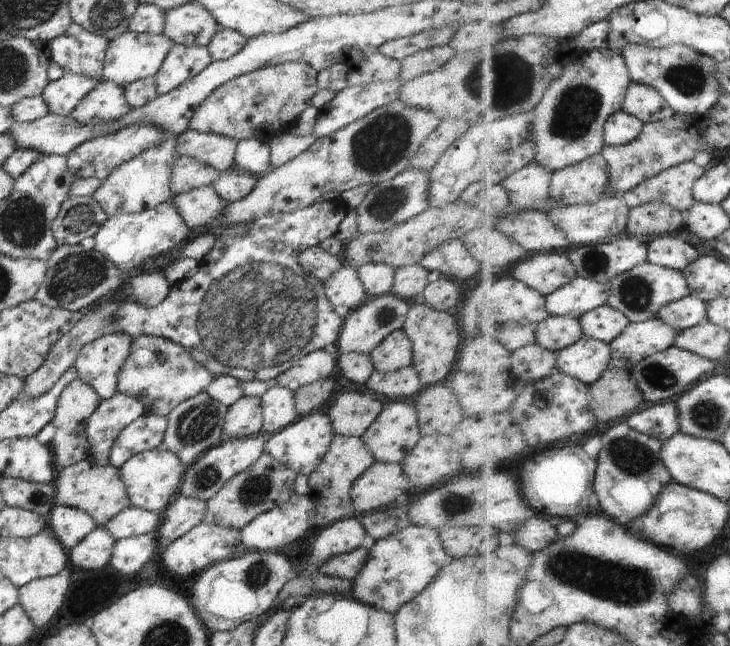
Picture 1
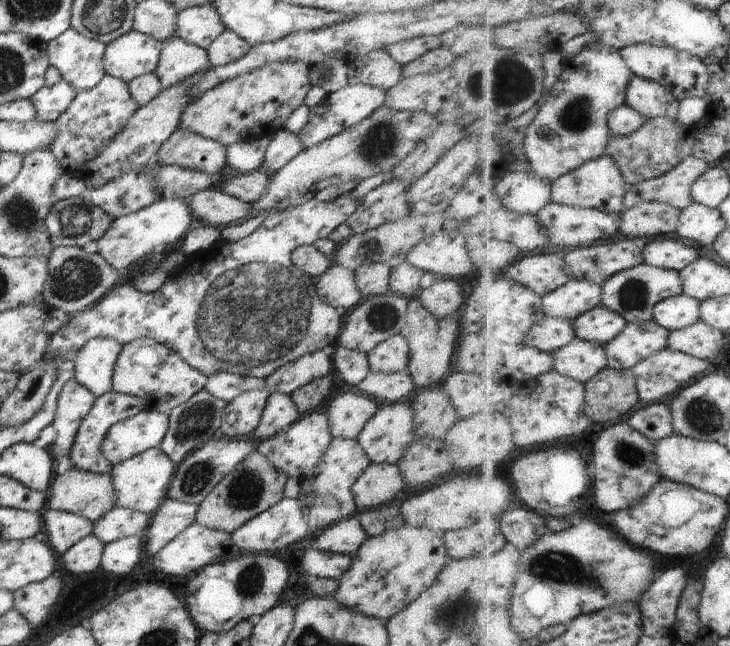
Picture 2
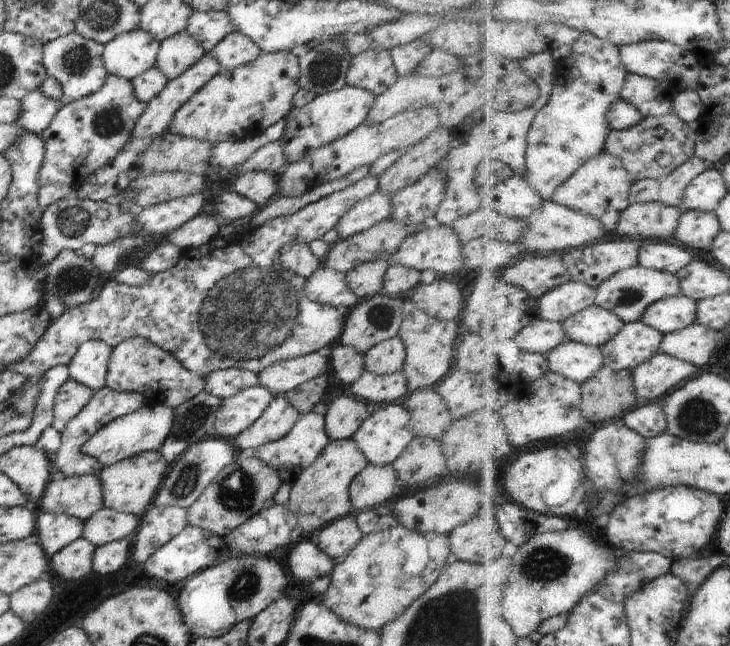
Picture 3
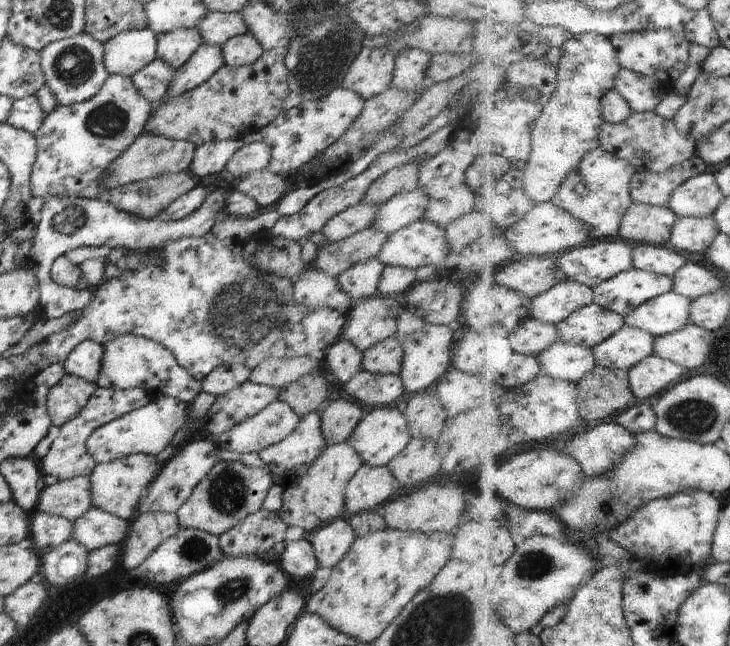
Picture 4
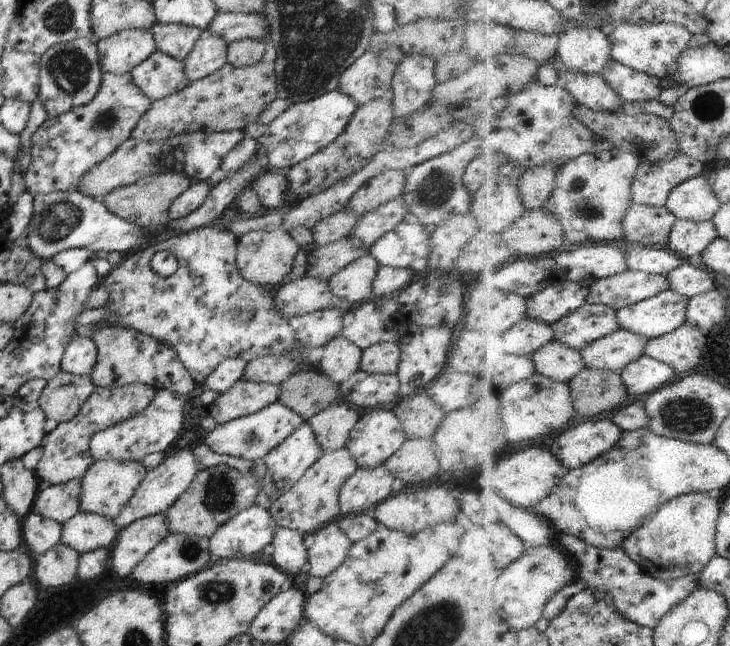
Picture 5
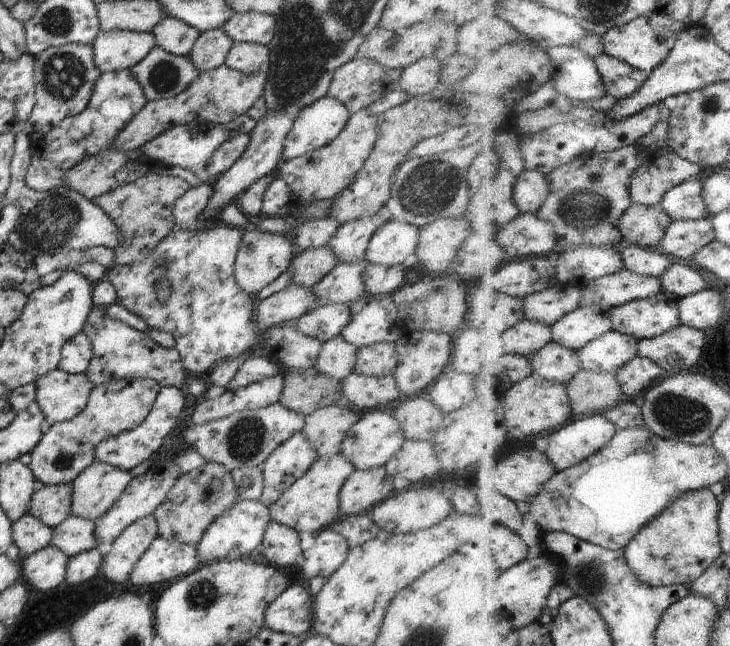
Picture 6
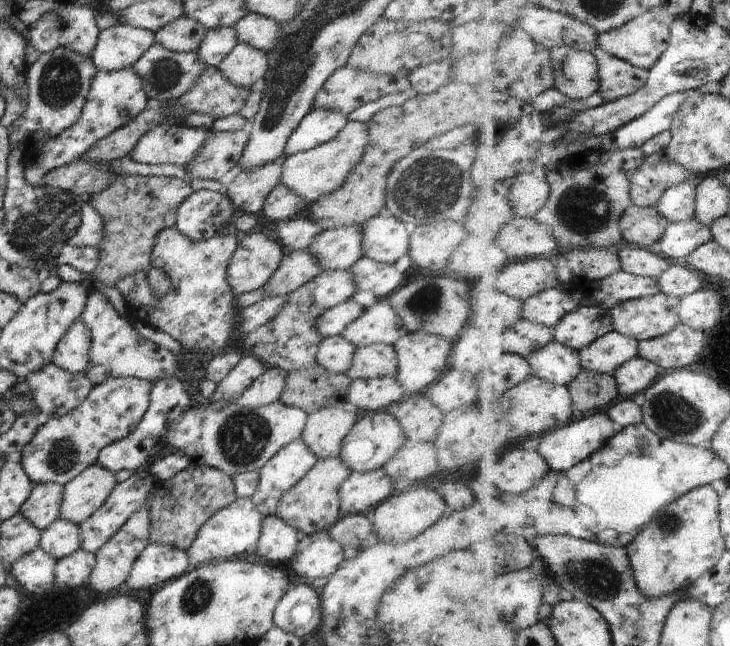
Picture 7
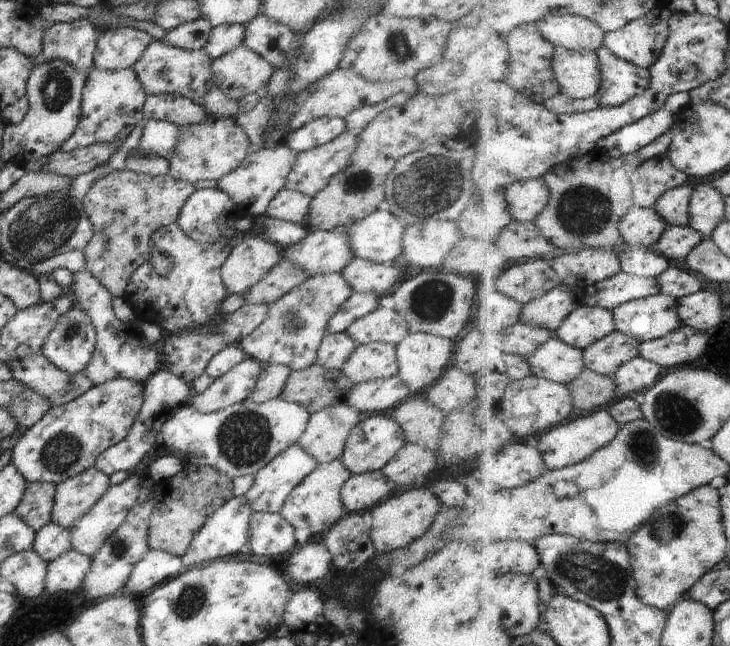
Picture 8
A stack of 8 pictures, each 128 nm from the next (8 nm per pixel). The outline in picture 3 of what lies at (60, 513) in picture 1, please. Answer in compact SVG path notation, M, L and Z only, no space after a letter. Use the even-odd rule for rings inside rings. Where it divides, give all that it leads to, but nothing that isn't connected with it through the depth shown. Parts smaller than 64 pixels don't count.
M36 512L38 543L48 558L71 542L79 539L84 530L84 521L67 514Z

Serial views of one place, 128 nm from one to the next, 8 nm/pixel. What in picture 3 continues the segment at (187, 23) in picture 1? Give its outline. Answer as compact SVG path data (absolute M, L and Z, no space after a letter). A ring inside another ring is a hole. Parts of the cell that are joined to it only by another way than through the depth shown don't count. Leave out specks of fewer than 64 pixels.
M194 11L185 31L210 53L216 44L233 33L234 28L226 11Z

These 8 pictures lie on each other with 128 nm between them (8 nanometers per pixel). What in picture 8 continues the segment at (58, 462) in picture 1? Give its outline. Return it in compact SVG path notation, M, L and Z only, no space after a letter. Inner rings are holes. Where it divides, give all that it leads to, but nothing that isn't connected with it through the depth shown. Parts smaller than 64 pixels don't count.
M32 353L28 357L12 359L7 365L14 379L50 399L55 406L82 396L93 386L84 373L64 372L42 354Z

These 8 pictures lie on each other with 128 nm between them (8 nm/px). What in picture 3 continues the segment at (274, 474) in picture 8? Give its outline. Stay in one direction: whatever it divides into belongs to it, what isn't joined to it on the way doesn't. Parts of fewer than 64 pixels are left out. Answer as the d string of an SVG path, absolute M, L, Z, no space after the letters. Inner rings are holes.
M316 409L308 414L301 415L286 436L256 447L252 451L256 458L277 470L282 483L292 484L297 476L320 456L320 453L324 451L324 447L330 441L331 438L326 432L325 416L320 415Z

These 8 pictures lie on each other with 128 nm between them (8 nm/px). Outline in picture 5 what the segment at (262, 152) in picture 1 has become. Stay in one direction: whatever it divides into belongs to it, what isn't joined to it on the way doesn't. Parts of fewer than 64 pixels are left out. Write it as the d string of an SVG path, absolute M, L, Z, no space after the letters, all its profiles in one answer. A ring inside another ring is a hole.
M244 130L235 131L218 131L218 132L185 132L184 134L176 134L169 138L169 144L176 149L181 149L184 154L183 172L192 181L205 181L210 175L218 170L223 156L232 150L246 136Z

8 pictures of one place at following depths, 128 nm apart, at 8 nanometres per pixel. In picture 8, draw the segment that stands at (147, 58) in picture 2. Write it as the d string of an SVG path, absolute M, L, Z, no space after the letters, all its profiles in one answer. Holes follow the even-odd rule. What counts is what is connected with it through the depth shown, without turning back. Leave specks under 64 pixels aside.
M116 27L98 35L93 54L93 66L103 71L130 68L140 60L153 38L146 32L132 27Z

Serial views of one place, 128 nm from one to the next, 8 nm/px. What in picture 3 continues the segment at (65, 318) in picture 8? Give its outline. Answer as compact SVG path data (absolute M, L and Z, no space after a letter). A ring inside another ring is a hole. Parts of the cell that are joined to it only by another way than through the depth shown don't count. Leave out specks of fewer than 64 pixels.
M102 341L82 343L68 364L69 375L94 392L105 386L107 364L113 347Z

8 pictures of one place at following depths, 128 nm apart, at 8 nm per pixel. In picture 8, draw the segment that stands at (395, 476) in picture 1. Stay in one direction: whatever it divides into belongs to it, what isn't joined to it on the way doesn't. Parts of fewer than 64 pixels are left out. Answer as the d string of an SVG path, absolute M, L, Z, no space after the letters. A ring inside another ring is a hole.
M374 471L361 475L350 475L341 488L341 501L350 513L370 510L390 496L392 486L383 472Z

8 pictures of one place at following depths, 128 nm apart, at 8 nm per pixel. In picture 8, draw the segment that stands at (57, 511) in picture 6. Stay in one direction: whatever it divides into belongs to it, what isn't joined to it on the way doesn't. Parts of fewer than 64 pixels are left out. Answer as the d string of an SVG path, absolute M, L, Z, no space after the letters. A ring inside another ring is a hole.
M27 481L21 504L16 507L19 516L34 532L51 521L56 485Z

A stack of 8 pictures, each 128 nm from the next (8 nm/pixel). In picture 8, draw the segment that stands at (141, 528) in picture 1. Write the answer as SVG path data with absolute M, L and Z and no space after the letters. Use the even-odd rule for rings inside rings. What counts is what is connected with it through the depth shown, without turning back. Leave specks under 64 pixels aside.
M50 521L35 532L33 548L47 563L72 549L70 531Z

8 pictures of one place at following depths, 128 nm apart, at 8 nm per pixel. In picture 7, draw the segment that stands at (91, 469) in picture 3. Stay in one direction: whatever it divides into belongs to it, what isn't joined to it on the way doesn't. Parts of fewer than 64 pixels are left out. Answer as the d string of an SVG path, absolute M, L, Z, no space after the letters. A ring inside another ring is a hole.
M116 377L105 380L103 383L93 385L88 396L73 408L72 411L42 419L42 428L35 432L32 440L21 450L19 462L32 482L56 483L64 486L68 481L76 478L85 468L97 463L98 453L105 446L127 437L138 427L139 422L147 413L150 404L149 394L154 383L134 377Z

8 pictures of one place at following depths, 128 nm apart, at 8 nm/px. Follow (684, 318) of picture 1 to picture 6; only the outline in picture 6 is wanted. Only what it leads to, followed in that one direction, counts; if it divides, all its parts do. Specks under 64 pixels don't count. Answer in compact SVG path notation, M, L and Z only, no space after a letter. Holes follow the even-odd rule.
M662 290L655 297L638 299L625 305L611 309L611 317L614 323L614 331L618 331L630 336L637 336L640 341L653 339L683 324L681 319L680 296Z

